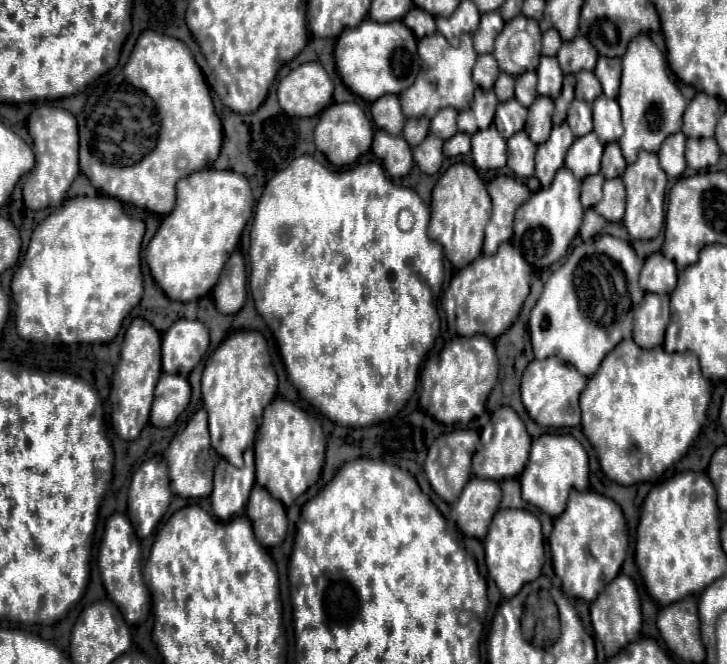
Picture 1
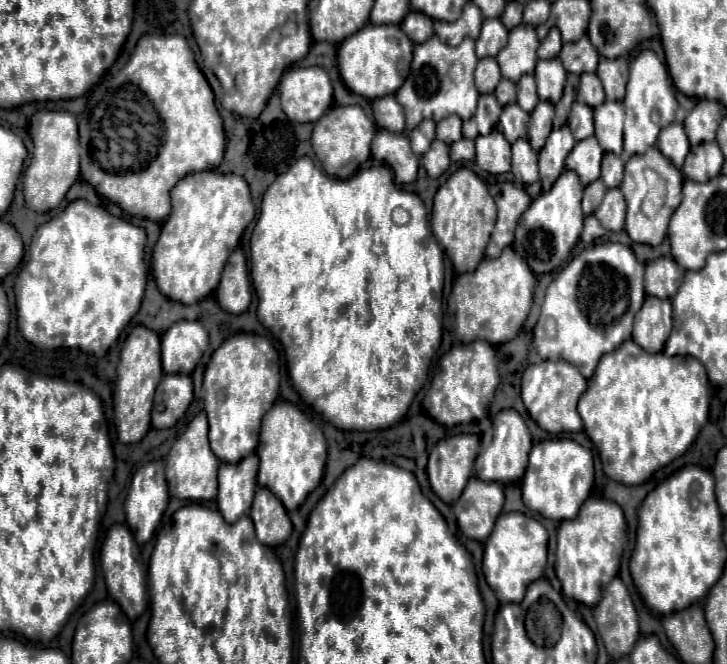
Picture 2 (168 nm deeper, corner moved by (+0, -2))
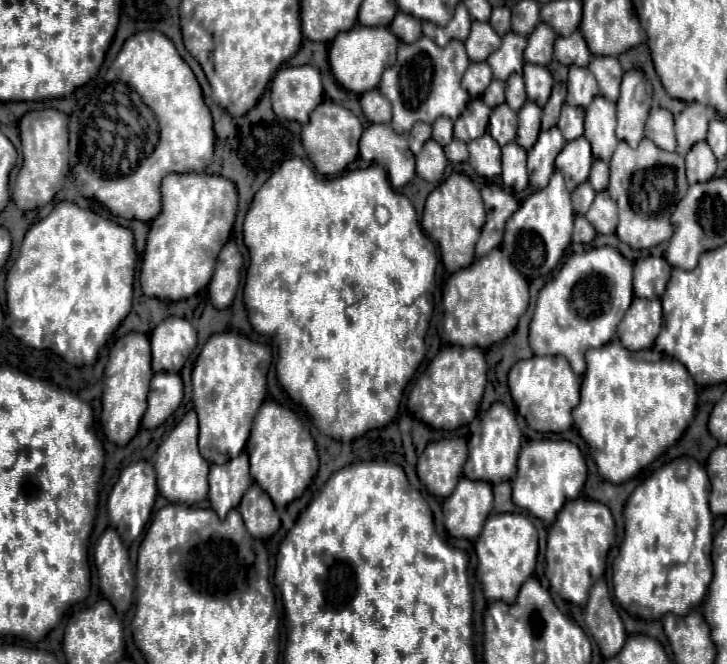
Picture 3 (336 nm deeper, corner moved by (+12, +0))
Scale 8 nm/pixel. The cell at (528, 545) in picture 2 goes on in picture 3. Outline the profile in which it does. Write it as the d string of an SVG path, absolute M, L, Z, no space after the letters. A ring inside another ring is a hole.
M492 514L488 516L480 538L476 540L478 576L488 600L502 600L512 604L516 592L526 578L532 576L538 554L538 532L524 514Z

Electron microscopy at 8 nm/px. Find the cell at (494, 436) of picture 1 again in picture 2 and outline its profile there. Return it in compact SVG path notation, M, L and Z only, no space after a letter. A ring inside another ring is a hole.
M502 410L498 412L492 419L492 431L490 432L490 442L488 446L484 448L484 444L481 444L480 456L476 458L476 466L474 466L474 474L480 478L480 480L488 480L488 482L516 482L524 476L524 470L526 470L526 464L528 464L528 452L530 452L530 446L532 446L532 438L530 438L530 432L522 420L522 416L516 412L516 410Z

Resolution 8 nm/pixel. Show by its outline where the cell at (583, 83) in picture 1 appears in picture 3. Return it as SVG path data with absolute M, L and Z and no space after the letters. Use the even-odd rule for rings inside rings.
M572 66L568 72L568 98L566 102L570 106L588 108L592 98L598 94L598 84L592 72L588 68L576 68Z

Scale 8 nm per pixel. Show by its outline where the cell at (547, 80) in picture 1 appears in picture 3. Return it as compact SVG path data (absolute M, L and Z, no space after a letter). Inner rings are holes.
M526 64L524 66L524 84L528 92L528 100L540 104L540 108L548 102L552 92L552 74L544 66Z

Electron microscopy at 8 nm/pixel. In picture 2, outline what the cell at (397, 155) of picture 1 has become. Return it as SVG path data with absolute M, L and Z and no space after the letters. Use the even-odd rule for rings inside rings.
M378 130L372 140L372 156L382 160L394 172L394 180L398 184L410 184L416 180L418 156L412 152L406 134Z

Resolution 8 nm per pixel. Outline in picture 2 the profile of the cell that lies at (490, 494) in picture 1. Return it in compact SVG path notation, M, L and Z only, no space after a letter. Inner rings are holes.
M470 478L464 494L454 504L458 528L466 538L484 542L502 510L504 490L498 482Z

